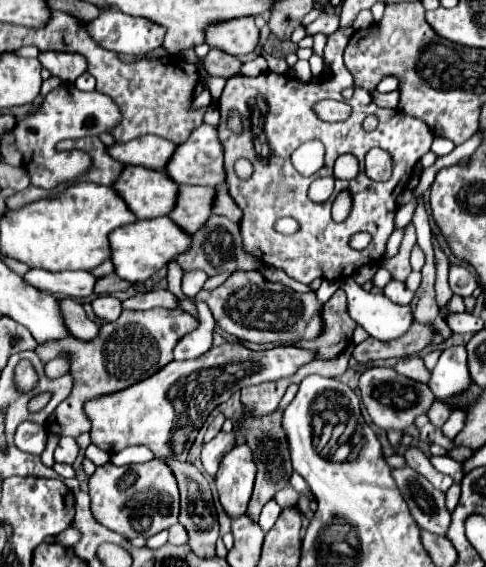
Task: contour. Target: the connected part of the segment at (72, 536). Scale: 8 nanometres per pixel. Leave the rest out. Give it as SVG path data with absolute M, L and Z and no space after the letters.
M68 527L64 533L60 533L60 535L56 537L56 541L58 541L60 545L66 545L66 547L78 543L78 539L80 539L80 533L78 533L76 529L72 529L72 527Z

